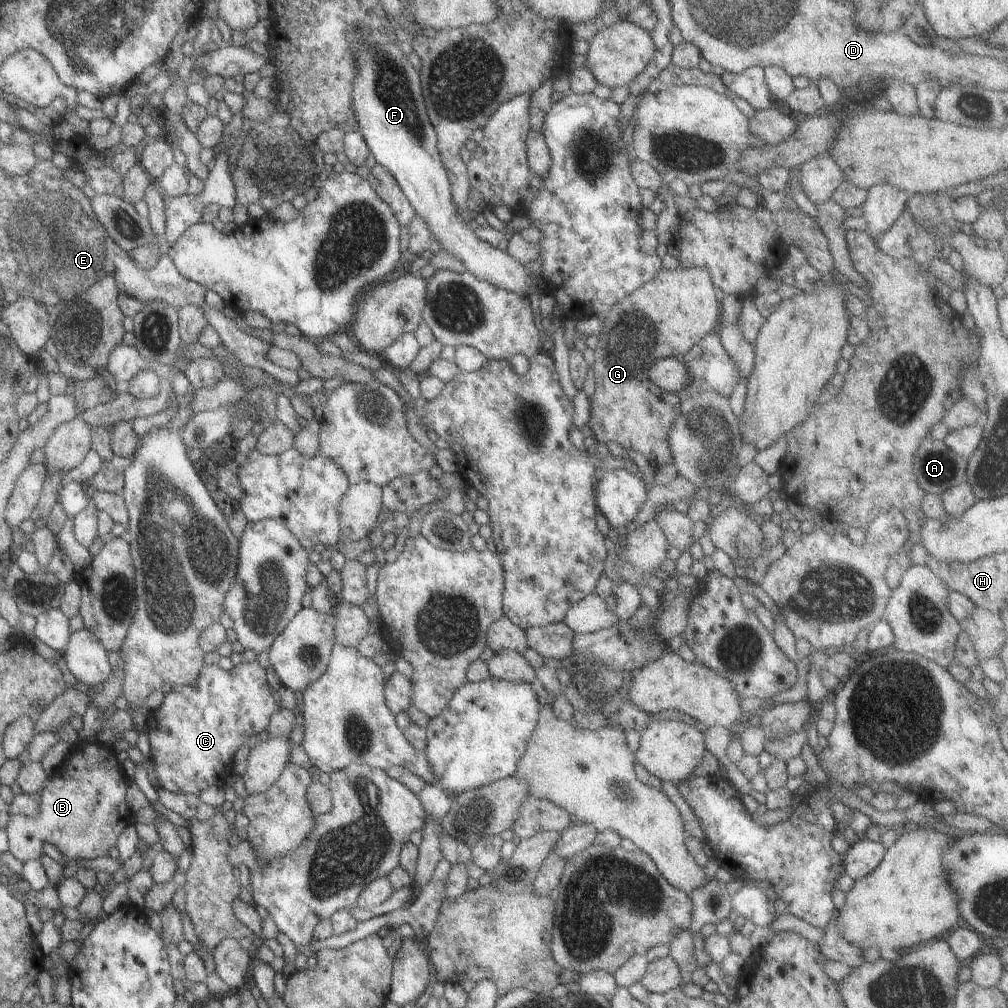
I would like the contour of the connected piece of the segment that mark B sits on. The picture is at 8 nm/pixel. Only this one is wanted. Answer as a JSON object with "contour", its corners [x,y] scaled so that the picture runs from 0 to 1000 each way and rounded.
{"contour":[[[76,736],[71,739],[62,756],[53,762],[41,786],[40,798],[34,810],[9,809],[5,817],[7,826],[8,845],[16,853],[23,856],[25,853],[39,852],[41,837],[47,835],[55,839],[64,855],[78,852],[94,852],[107,847],[108,841],[113,839],[117,828],[130,816],[130,805],[125,800],[125,772],[120,759],[115,754],[115,747],[111,740],[93,736]]]}

